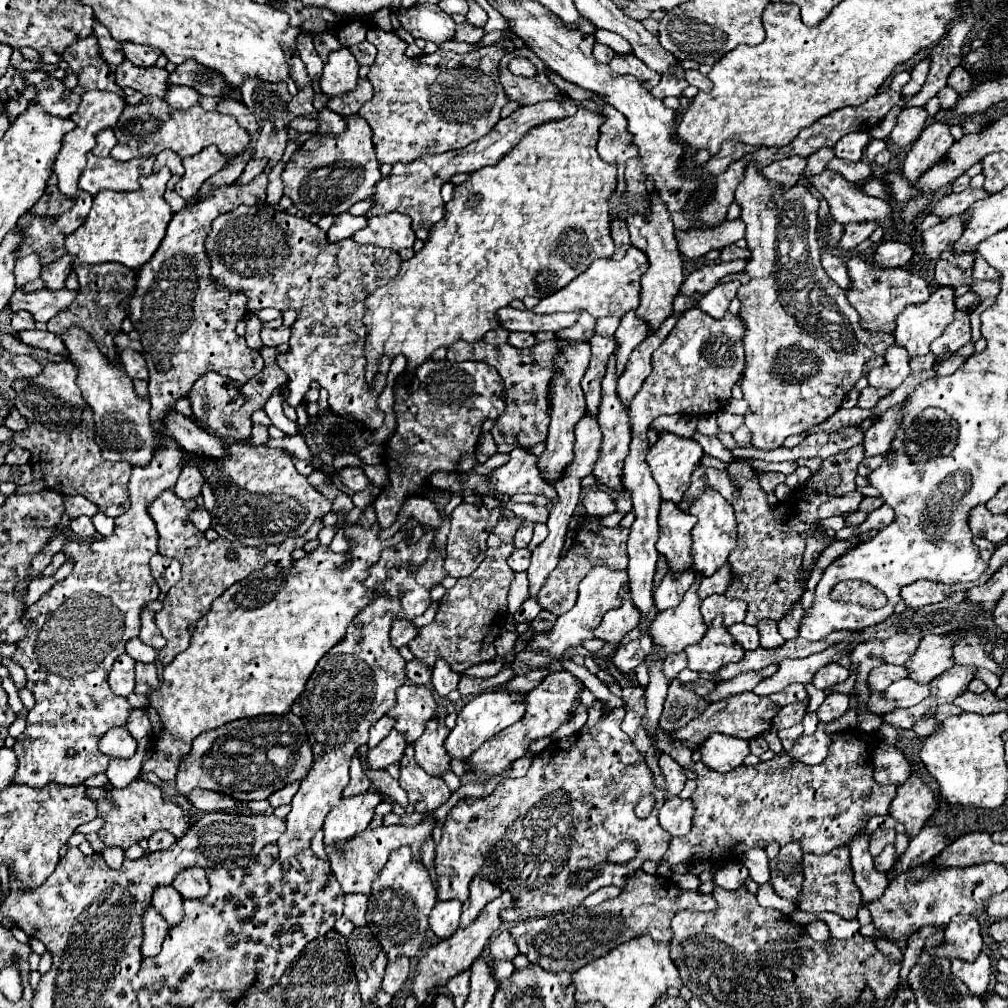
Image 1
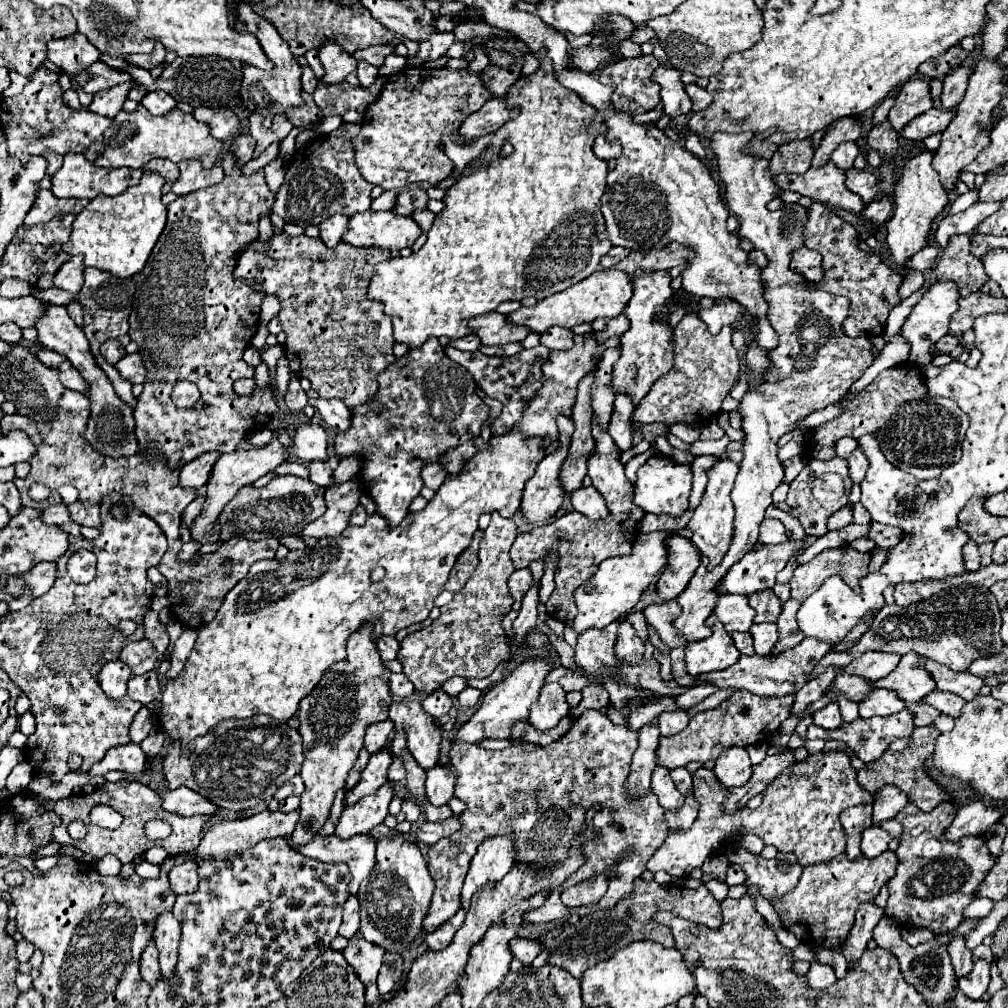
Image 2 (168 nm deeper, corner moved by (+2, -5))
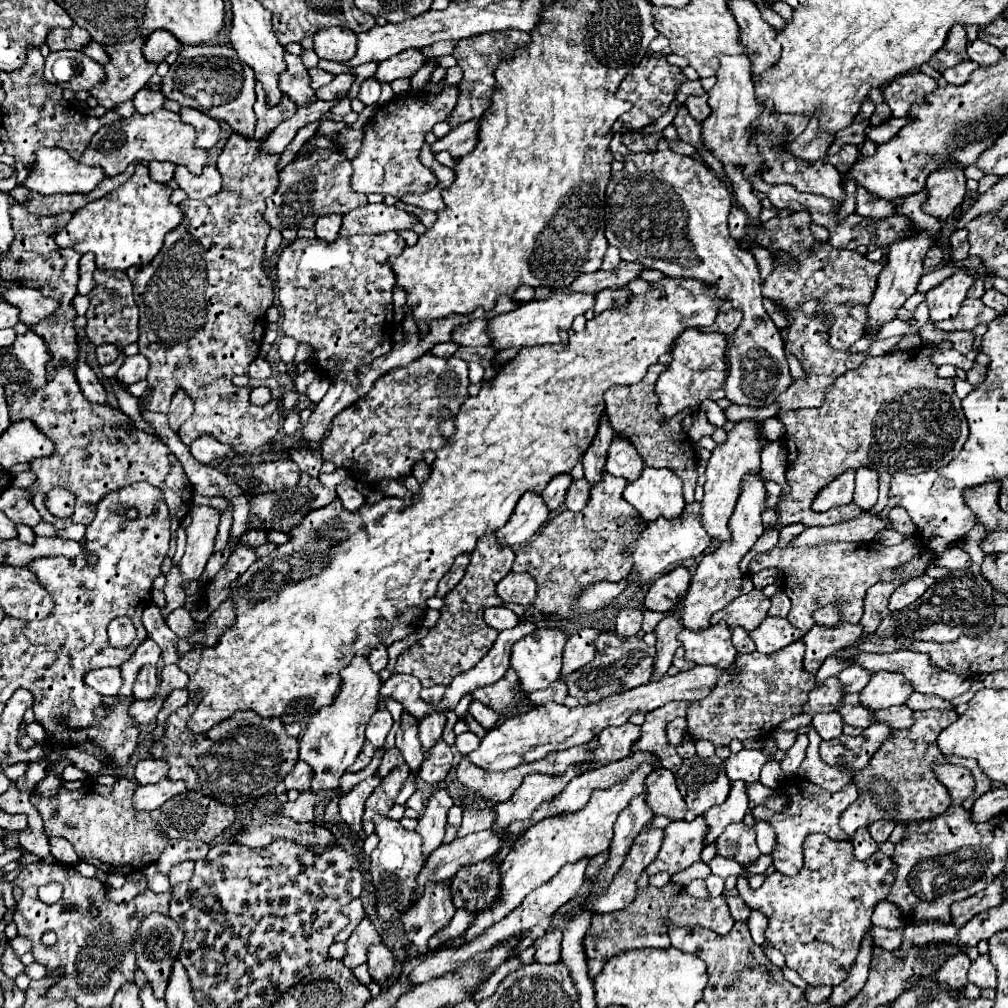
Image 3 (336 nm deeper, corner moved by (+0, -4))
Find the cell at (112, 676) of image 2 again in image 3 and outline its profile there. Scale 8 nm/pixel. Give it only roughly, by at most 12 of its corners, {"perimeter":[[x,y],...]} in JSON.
{"perimeter":[[119,668],[87,672],[85,682],[103,696],[123,686]]}

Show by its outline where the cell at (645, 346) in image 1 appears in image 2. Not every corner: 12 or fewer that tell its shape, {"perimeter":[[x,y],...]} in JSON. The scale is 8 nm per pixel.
{"perimeter":[[627,395],[615,397],[609,435],[619,451],[633,445],[633,403]]}

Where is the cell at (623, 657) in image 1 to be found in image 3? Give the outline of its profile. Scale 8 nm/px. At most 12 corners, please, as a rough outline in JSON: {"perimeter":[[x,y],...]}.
{"perimeter":[[623,608],[615,622],[615,634],[635,636],[641,630],[637,608]]}

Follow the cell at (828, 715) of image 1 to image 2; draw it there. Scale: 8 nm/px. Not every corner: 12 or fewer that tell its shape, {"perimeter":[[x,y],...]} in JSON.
{"perimeter":[[831,701],[813,713],[813,725],[833,731],[841,723],[839,705]]}

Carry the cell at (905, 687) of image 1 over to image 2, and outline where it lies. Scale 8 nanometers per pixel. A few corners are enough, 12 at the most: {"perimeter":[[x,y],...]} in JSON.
{"perimeter":[[873,689],[859,701],[859,717],[893,715],[905,703],[889,689]]}

